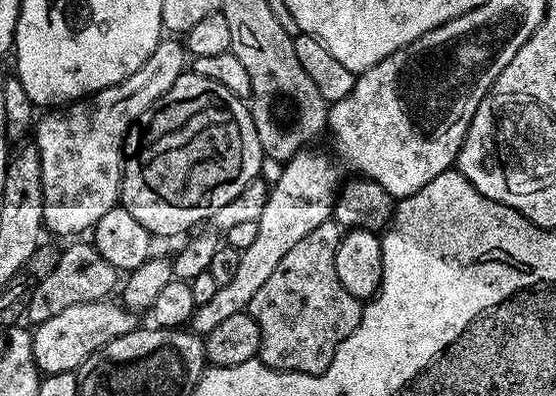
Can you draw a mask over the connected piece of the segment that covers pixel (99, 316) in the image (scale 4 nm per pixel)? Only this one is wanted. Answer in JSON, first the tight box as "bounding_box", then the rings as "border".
{"bounding_box":[32,300,138,374],"border":[[[111,300],[91,301],[72,304],[59,315],[39,322],[32,333],[32,357],[38,370],[43,374],[58,374],[79,370],[106,343],[120,335],[128,334],[138,327],[137,314]]]}

